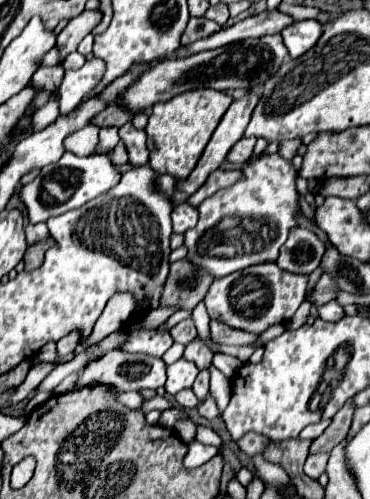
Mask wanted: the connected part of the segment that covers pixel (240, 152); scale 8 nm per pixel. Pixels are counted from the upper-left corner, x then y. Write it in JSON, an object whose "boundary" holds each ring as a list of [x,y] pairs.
{"boundary":[[[242,137],[242,139],[230,149],[230,155],[226,157],[226,161],[230,161],[230,163],[234,163],[234,165],[240,167],[242,163],[246,163],[246,159],[252,157],[254,143],[256,143],[254,137]]]}

